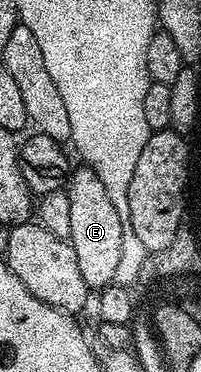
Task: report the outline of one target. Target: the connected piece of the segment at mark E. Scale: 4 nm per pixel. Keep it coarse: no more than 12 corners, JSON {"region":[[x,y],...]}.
{"region":[[87,164],[65,187],[85,284],[115,282],[125,224]]}

